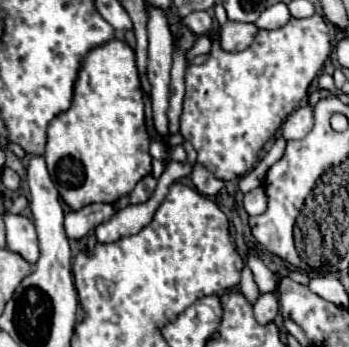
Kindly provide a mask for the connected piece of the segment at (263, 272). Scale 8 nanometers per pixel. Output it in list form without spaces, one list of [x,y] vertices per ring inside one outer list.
[[[248,257],[248,267],[254,273],[254,281],[256,281],[260,293],[274,293],[276,291],[278,281],[276,281],[274,273],[258,257]]]

